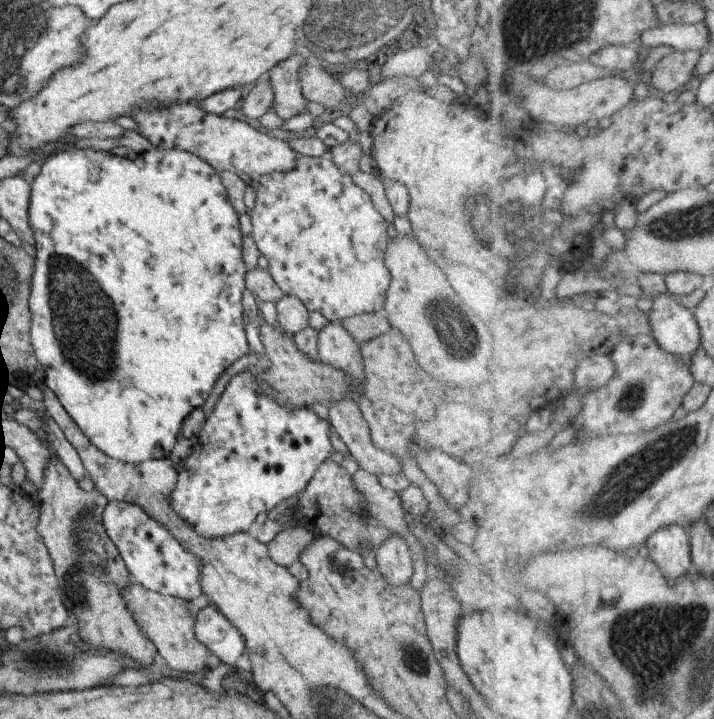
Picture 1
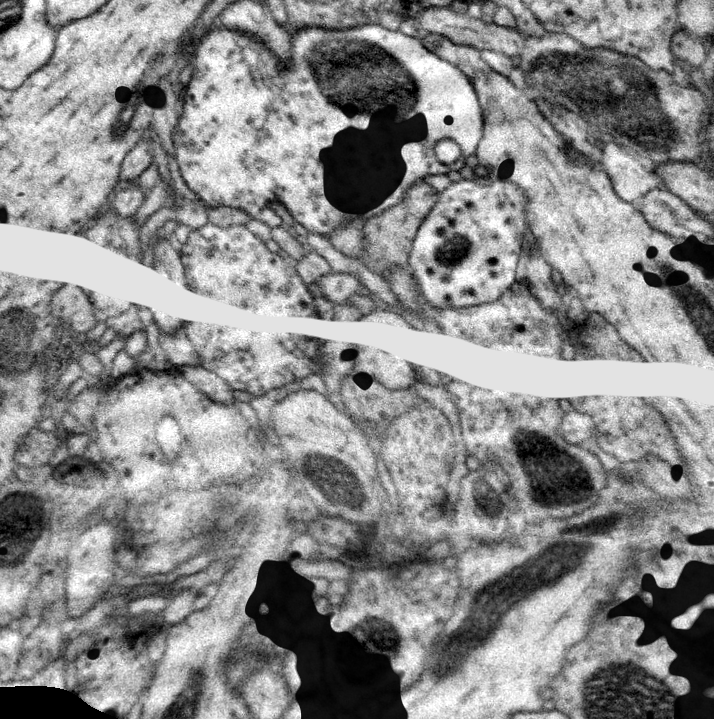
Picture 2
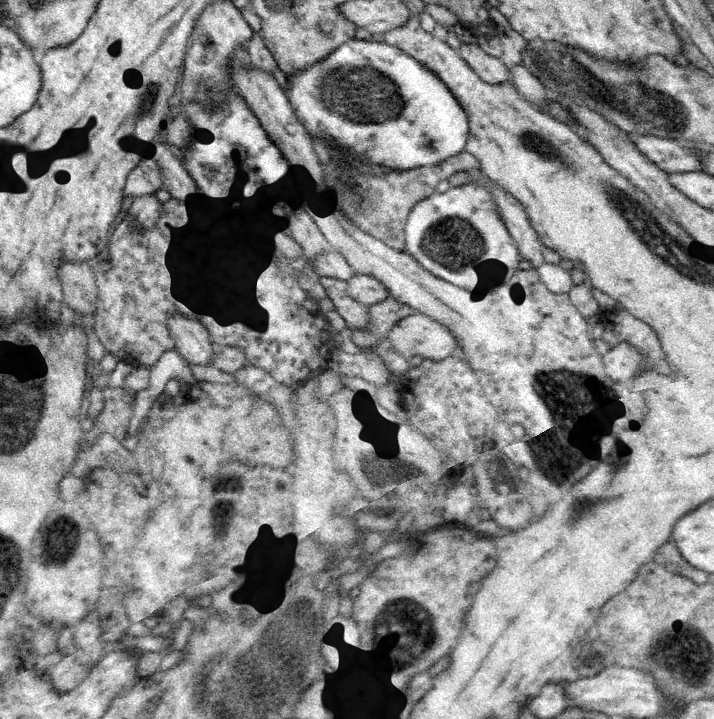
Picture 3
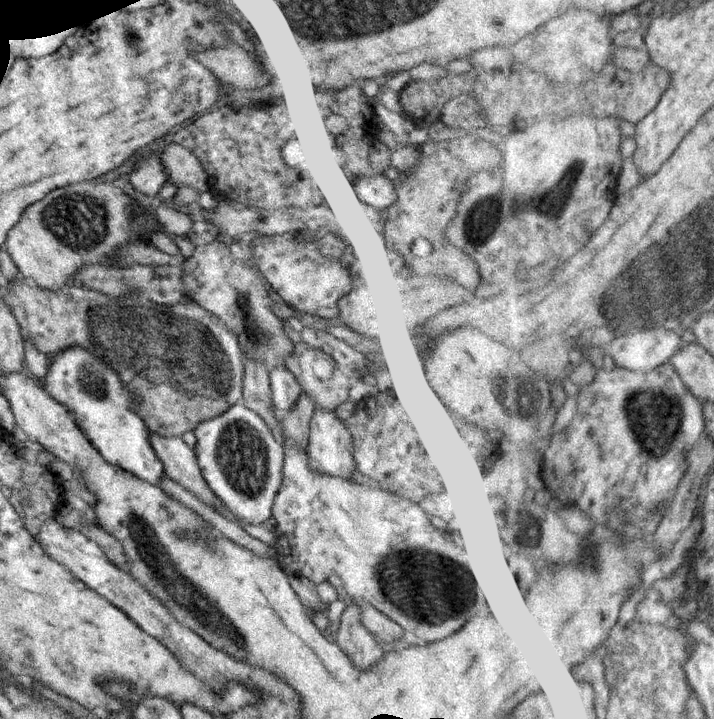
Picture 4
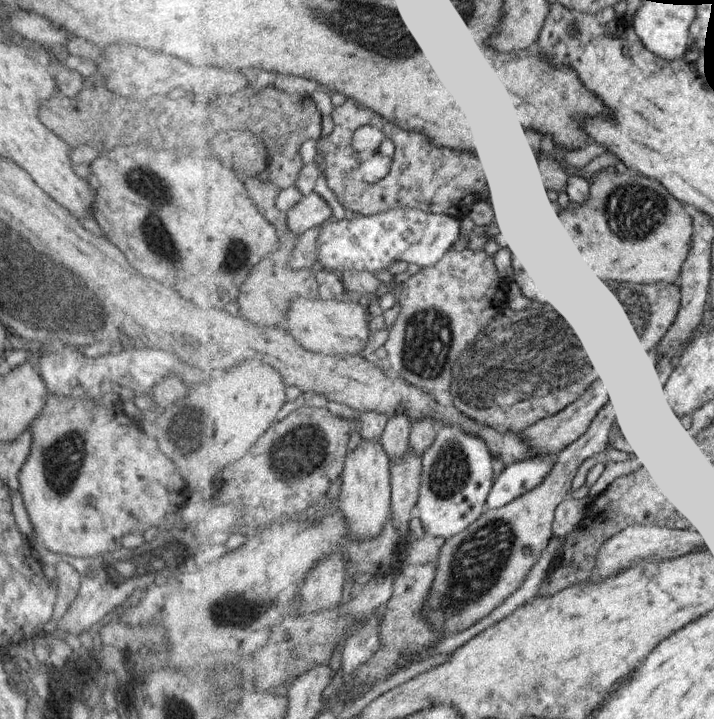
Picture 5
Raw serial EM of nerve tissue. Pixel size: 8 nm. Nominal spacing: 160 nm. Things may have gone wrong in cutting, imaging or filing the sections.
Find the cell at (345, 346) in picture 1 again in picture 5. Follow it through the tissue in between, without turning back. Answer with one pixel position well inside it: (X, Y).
(365, 481)

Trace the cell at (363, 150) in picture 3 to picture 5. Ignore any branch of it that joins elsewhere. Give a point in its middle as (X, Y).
(519, 477)

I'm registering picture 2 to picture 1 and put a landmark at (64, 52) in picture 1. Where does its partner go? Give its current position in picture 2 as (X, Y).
(78, 28)

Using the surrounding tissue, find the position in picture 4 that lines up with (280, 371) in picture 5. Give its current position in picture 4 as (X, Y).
(436, 359)

